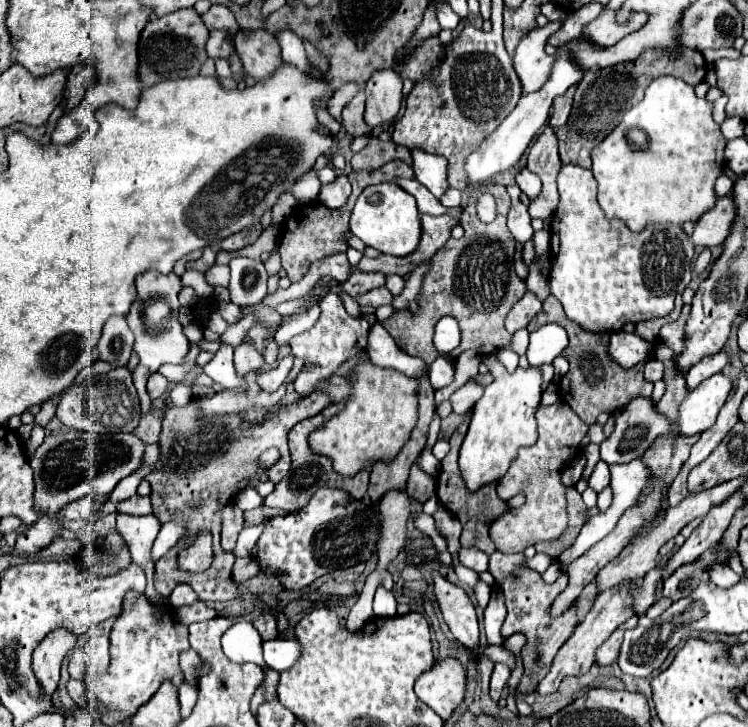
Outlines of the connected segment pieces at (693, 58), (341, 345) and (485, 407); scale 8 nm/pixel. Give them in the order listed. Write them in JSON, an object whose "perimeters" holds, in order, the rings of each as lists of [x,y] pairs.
{"perimeters":[[[[686,48],[682,52],[682,56],[678,56],[676,60],[670,60],[662,52],[648,50],[644,56],[640,56],[634,62],[628,62],[628,64],[622,64],[622,66],[616,64],[616,66],[610,66],[610,68],[586,72],[584,78],[580,80],[576,96],[574,96],[574,108],[572,108],[570,122],[564,128],[556,130],[556,136],[558,136],[558,142],[560,142],[562,162],[590,168],[592,148],[604,136],[608,136],[608,132],[612,132],[612,128],[616,128],[616,124],[620,124],[620,120],[622,120],[624,112],[628,112],[628,108],[632,108],[634,104],[638,104],[642,100],[648,84],[652,80],[656,80],[658,76],[666,76],[666,74],[680,78],[690,86],[696,86],[706,76],[704,56],[700,56],[700,52],[696,52],[696,50]]],[[[328,292],[322,302],[320,302],[320,318],[318,322],[304,334],[298,334],[290,340],[290,348],[292,352],[304,360],[304,366],[300,370],[300,374],[294,380],[295,391],[304,398],[308,394],[312,394],[320,384],[324,384],[348,358],[360,354],[366,350],[368,344],[368,322],[364,318],[352,318],[340,296],[334,296],[334,292]]],[[[486,356],[482,362],[490,368],[494,380],[484,388],[482,398],[474,404],[470,428],[460,448],[460,472],[470,492],[500,480],[508,470],[508,464],[516,458],[518,448],[536,442],[536,410],[542,396],[540,368],[516,368],[514,374],[510,374],[494,360],[494,356]]]]}

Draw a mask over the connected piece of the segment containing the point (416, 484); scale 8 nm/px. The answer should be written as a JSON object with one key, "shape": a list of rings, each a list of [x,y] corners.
{"shape":[[[420,456],[414,460],[414,464],[410,468],[408,494],[420,502],[426,502],[430,496],[436,496],[436,478],[426,474],[418,462],[420,462]]]}

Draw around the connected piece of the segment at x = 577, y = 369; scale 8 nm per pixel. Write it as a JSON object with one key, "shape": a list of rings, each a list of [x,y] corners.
{"shape":[[[548,296],[544,300],[544,308],[542,312],[530,320],[528,330],[534,332],[538,330],[538,324],[550,324],[556,322],[560,324],[570,338],[570,344],[566,348],[566,358],[570,362],[570,370],[568,374],[562,378],[562,388],[560,388],[560,398],[586,422],[586,424],[594,424],[598,420],[598,416],[602,412],[616,412],[620,410],[620,406],[628,404],[628,400],[632,400],[632,396],[650,396],[652,394],[652,382],[648,382],[642,376],[642,366],[636,366],[632,370],[624,370],[618,364],[612,364],[612,360],[608,360],[608,334],[590,334],[584,332],[584,328],[572,324],[572,320],[568,320],[564,316],[562,304],[554,298]]]}

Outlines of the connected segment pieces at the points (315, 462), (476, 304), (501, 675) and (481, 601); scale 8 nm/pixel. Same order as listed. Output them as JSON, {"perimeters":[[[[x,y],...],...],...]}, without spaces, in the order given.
{"perimeters":[[[[332,404],[328,406],[326,410],[322,410],[320,414],[316,414],[314,418],[308,418],[308,420],[302,420],[300,424],[296,424],[292,428],[292,432],[288,434],[288,444],[290,444],[290,454],[292,454],[292,466],[290,466],[290,472],[288,476],[284,476],[284,480],[280,480],[274,488],[272,494],[268,494],[264,498],[264,504],[270,506],[270,508],[280,508],[284,512],[296,512],[300,508],[304,508],[304,504],[308,504],[308,500],[312,498],[312,494],[316,492],[316,488],[322,488],[322,486],[330,486],[330,488],[344,488],[346,492],[352,492],[352,498],[354,500],[360,500],[364,498],[366,494],[366,486],[368,486],[368,476],[370,476],[370,470],[368,468],[362,468],[358,474],[354,476],[342,476],[338,474],[334,468],[332,468],[332,460],[326,458],[326,456],[320,456],[320,454],[314,454],[310,450],[310,444],[308,444],[308,436],[318,430],[324,422],[328,422],[332,416],[336,416],[336,412],[340,412],[342,404]]],[[[488,186],[488,192],[496,198],[498,216],[494,222],[482,222],[476,216],[476,208],[472,204],[464,210],[470,214],[470,228],[466,226],[466,234],[460,240],[450,238],[430,262],[428,276],[424,278],[422,296],[418,300],[418,314],[402,312],[398,316],[398,324],[402,324],[402,336],[408,344],[408,352],[420,358],[434,358],[436,350],[432,344],[434,326],[442,316],[454,316],[462,330],[462,344],[456,348],[456,358],[466,352],[482,352],[494,354],[500,348],[506,348],[512,342],[512,334],[504,328],[504,318],[510,308],[524,296],[526,282],[518,278],[514,270],[514,250],[516,240],[506,226],[506,216],[510,210],[510,196],[504,186]]],[[[496,664],[496,666],[494,666],[494,672],[492,672],[492,680],[490,680],[490,696],[492,696],[494,702],[500,700],[502,688],[506,686],[508,678],[510,678],[510,670],[508,670],[508,666],[504,666],[504,664]]],[[[480,580],[480,582],[478,582],[478,586],[476,586],[476,590],[474,590],[474,594],[476,594],[476,602],[478,602],[478,606],[484,610],[484,608],[488,606],[490,586],[488,586],[488,584],[484,584],[484,582]]]]}

